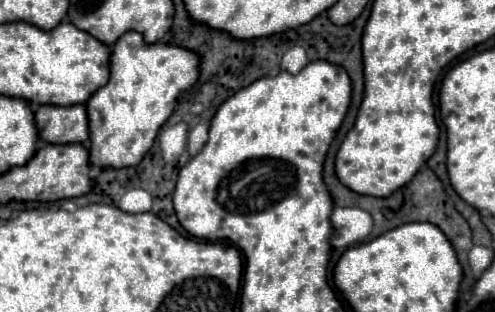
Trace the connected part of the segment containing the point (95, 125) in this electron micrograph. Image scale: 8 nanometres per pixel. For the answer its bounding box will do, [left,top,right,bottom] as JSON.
[88,30,200,168]

